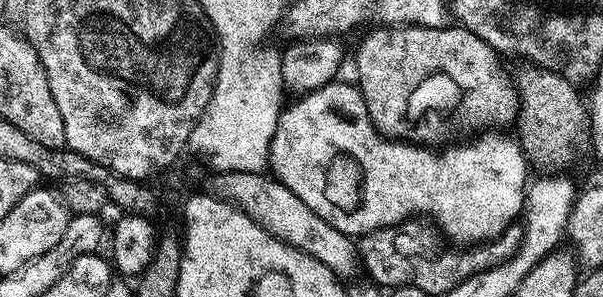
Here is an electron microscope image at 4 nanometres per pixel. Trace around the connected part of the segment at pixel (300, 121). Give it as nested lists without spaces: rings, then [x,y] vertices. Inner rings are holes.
[[[336,80],[317,88],[308,94],[296,97],[295,103],[283,108],[277,120],[275,138],[272,140],[269,166],[274,177],[279,178],[283,174],[283,182],[295,182],[295,194],[297,194],[306,205],[309,206],[321,218],[341,233],[348,236],[362,236],[371,233],[372,229],[380,230],[384,226],[393,226],[396,222],[405,222],[414,219],[416,216],[426,216],[434,221],[435,225],[457,244],[478,244],[497,235],[504,227],[512,225],[522,215],[524,193],[529,185],[527,170],[529,163],[527,157],[523,155],[523,149],[519,147],[518,141],[514,137],[506,138],[503,132],[483,132],[480,138],[475,138],[472,142],[467,142],[464,146],[451,146],[448,150],[443,150],[440,154],[434,154],[432,147],[427,144],[412,144],[402,140],[389,138],[385,134],[379,133],[379,129],[373,124],[373,120],[366,114],[365,100],[361,96],[358,85],[351,86],[344,80]]]

